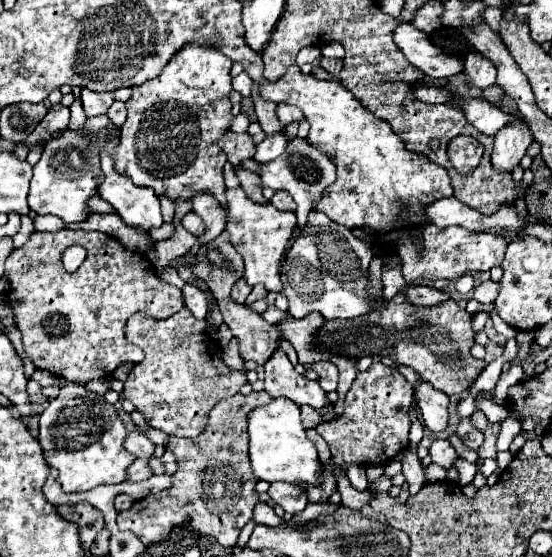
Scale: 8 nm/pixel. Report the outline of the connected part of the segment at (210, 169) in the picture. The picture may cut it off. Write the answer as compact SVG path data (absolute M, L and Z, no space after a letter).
M186 44L180 52L172 56L172 60L164 66L164 70L148 80L142 86L132 86L132 96L126 102L128 118L122 126L122 138L118 150L112 154L114 168L120 174L126 174L136 186L154 188L156 196L166 196L172 202L176 200L192 200L198 192L210 192L218 200L218 204L228 210L226 202L226 186L224 186L224 164L226 154L220 150L218 140L230 132L232 126L232 78L230 78L232 60L212 46Z

